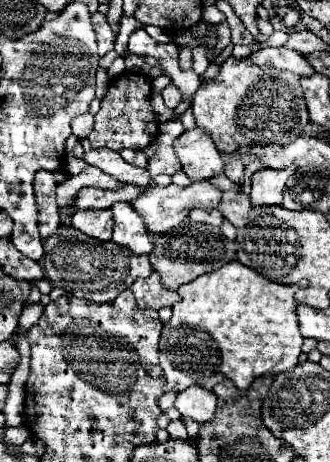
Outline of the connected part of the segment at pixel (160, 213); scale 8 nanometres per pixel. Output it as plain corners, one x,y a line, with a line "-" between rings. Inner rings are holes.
193,182
191,186
187,188
181,188
181,186
175,186
175,184
169,184
169,186
149,186
139,198
135,198
131,202
131,206
135,208
135,212
143,218
145,222
145,228
147,232
151,234
169,234
175,226
179,226
187,216
189,216
189,210
193,206
219,206
221,202
221,190
213,190
213,186
209,186
209,182

